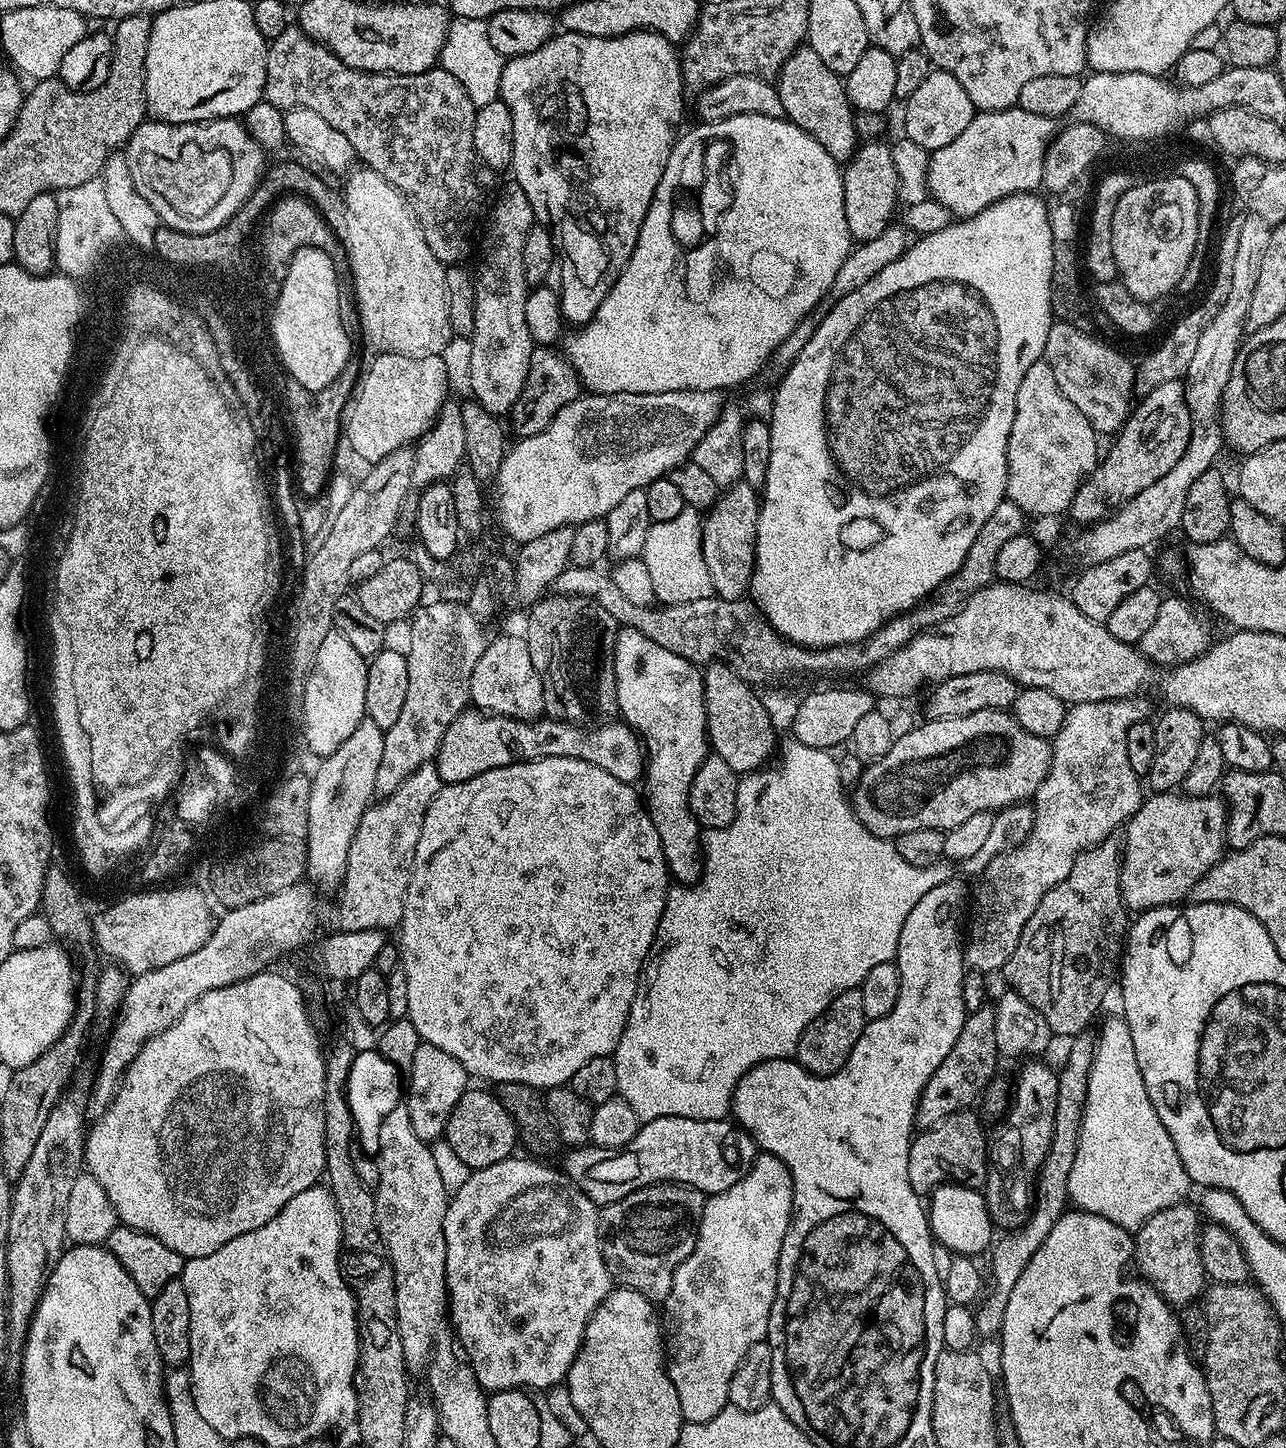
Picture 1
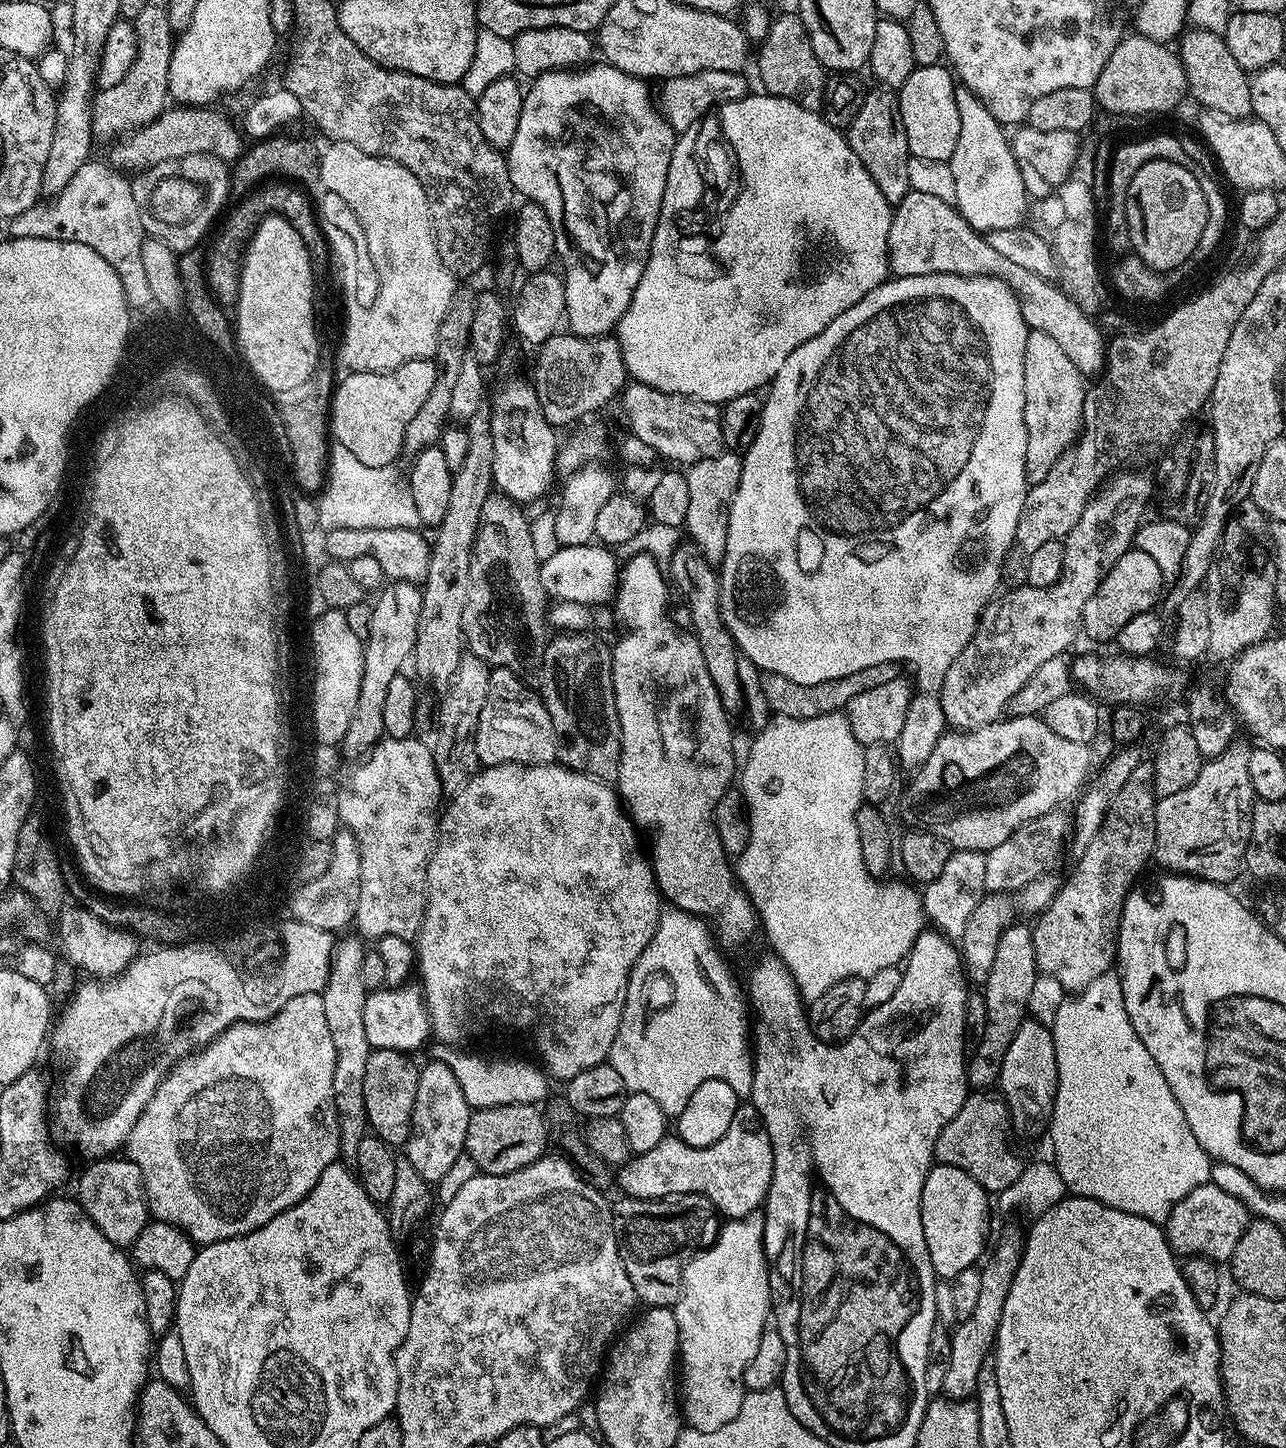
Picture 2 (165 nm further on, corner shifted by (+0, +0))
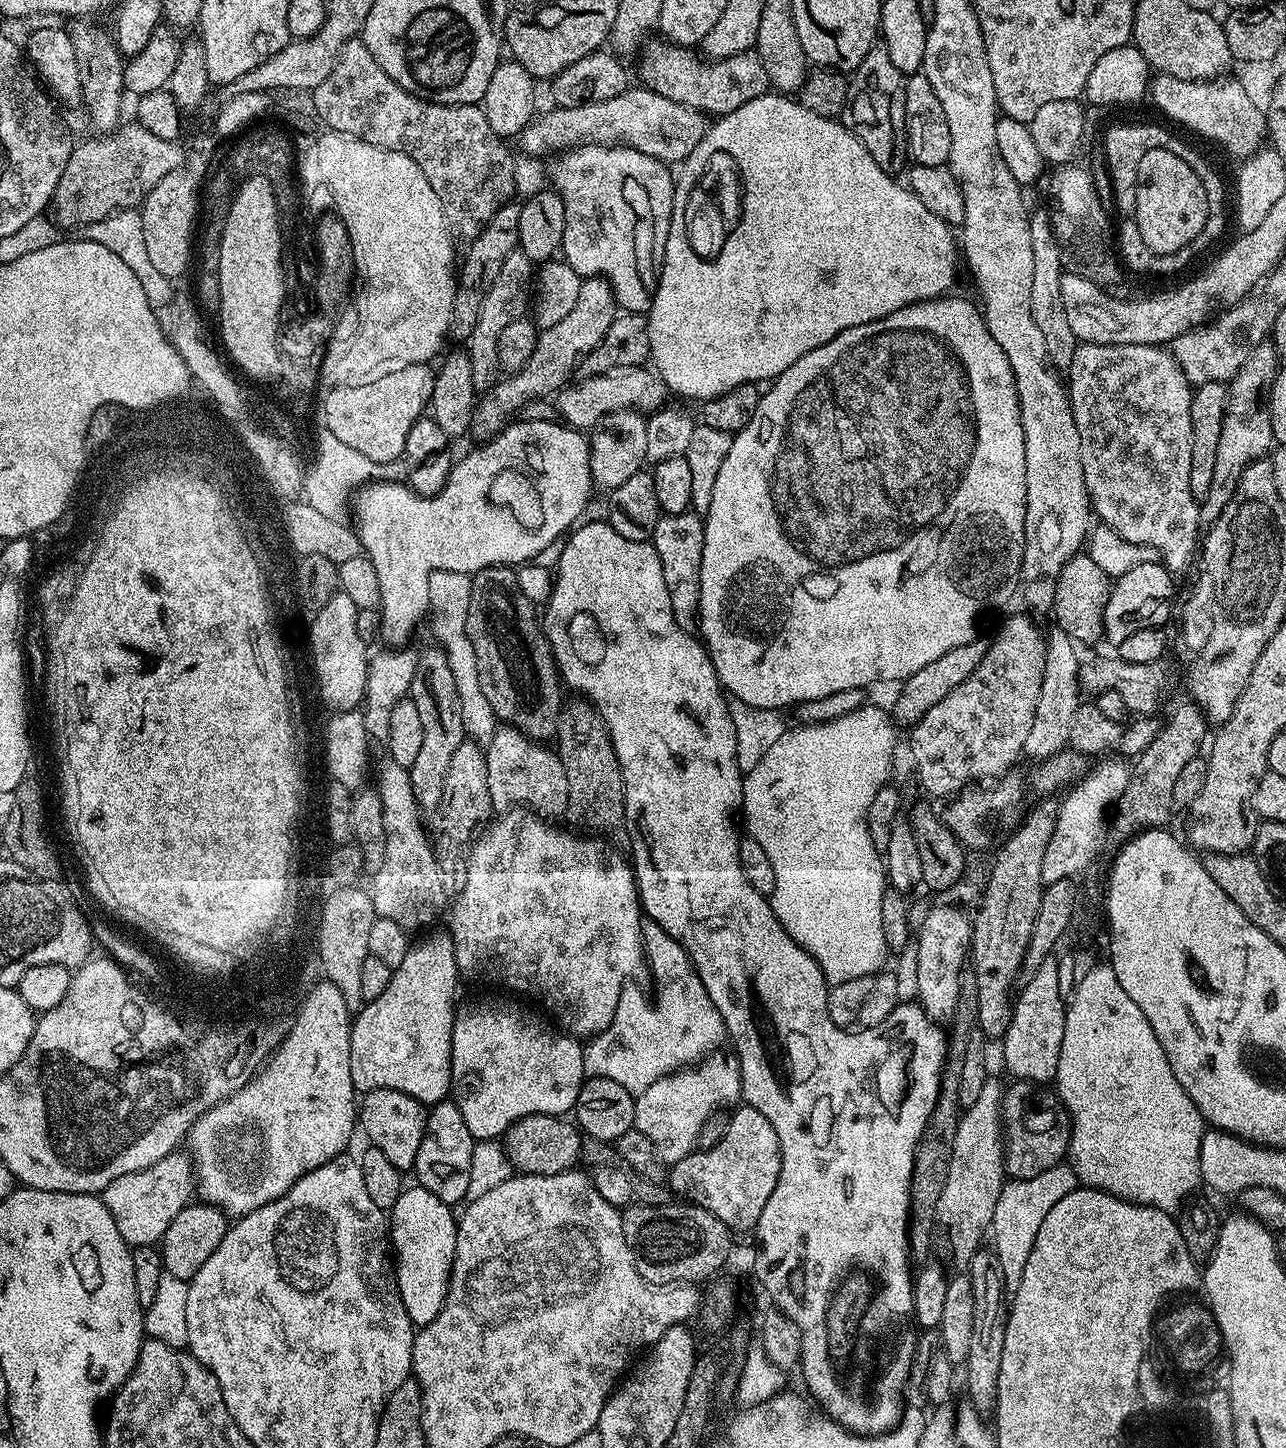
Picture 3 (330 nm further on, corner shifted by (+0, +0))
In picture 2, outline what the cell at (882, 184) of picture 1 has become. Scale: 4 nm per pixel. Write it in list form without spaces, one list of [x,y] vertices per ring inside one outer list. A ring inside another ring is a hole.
[[[872,86],[864,93],[862,110],[858,110],[858,118],[846,129],[848,145],[862,158],[862,166],[874,178],[878,190],[887,198],[889,204],[895,206],[910,191],[909,154],[906,142],[906,126],[902,126],[902,110],[900,97],[893,89],[883,86]]]

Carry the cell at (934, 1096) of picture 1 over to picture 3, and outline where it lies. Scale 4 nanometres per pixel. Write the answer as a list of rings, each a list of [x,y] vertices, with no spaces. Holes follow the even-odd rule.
[[[1059,799],[1044,800],[1033,806],[1028,817],[1025,815],[1019,821],[1018,827],[1007,837],[1009,840],[1001,846],[996,856],[996,865],[988,876],[984,901],[976,916],[974,912],[970,971],[977,980],[978,1027],[989,1041],[999,1041],[1010,1026],[1014,1003],[1012,983],[1024,967],[1024,955],[1038,917],[1039,903],[1045,890],[1042,884],[1042,858],[1050,842],[1050,834],[1054,834],[1058,813]]]

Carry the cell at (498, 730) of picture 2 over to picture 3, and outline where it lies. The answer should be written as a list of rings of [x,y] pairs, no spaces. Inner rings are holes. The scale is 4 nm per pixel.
[[[497,727],[484,752],[490,802],[497,813],[503,814],[517,806],[523,806],[541,818],[563,817],[567,813],[570,786],[566,782],[566,770],[559,755],[549,748],[524,736],[517,728]]]

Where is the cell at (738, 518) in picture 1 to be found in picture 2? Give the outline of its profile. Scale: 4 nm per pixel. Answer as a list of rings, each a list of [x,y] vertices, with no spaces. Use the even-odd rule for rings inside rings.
[[[721,451],[716,456],[700,459],[685,471],[689,487],[689,508],[684,530],[689,541],[698,546],[704,559],[718,566],[725,556],[725,539],[728,536],[728,501],[737,490],[743,459],[739,453]]]

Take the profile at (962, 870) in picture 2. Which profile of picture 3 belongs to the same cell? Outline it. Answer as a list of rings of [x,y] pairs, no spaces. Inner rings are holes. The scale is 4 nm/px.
[[[944,904],[941,908],[932,908],[924,916],[920,924],[920,937],[915,937],[914,943],[918,950],[918,1003],[924,1012],[937,1022],[951,1021],[960,998],[961,977],[966,971],[966,961],[972,947],[972,920],[960,908],[951,908]]]

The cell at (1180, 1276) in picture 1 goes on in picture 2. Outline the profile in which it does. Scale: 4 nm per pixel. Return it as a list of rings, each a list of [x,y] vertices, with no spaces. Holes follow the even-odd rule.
[[[1209,1182],[1198,1186],[1198,1190],[1190,1190],[1190,1194],[1186,1194],[1186,1198],[1174,1206],[1163,1230],[1177,1257],[1205,1256],[1217,1262],[1228,1262],[1234,1254],[1234,1246],[1238,1246],[1238,1238],[1242,1238],[1249,1223],[1247,1206],[1238,1202],[1238,1198],[1226,1194],[1226,1190],[1218,1190],[1218,1186]]]

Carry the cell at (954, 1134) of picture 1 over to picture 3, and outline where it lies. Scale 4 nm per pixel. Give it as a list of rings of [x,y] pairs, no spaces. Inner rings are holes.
[[[1027,1082],[1013,1083],[1013,1088],[1009,1087],[1004,1093],[1004,1102],[1002,1105],[1002,1135],[1004,1137],[1004,1170],[1011,1179],[1021,1180],[1022,1178],[1034,1178],[1034,1174],[1042,1174],[1042,1170],[1050,1170],[1050,1166],[1058,1166],[1065,1163],[1068,1154],[1068,1138],[1070,1135],[1070,1124],[1067,1119],[1062,1118],[1061,1113],[1051,1108],[1048,1104],[1043,1104],[1040,1100],[1028,1100],[1034,1092],[1033,1085]]]

